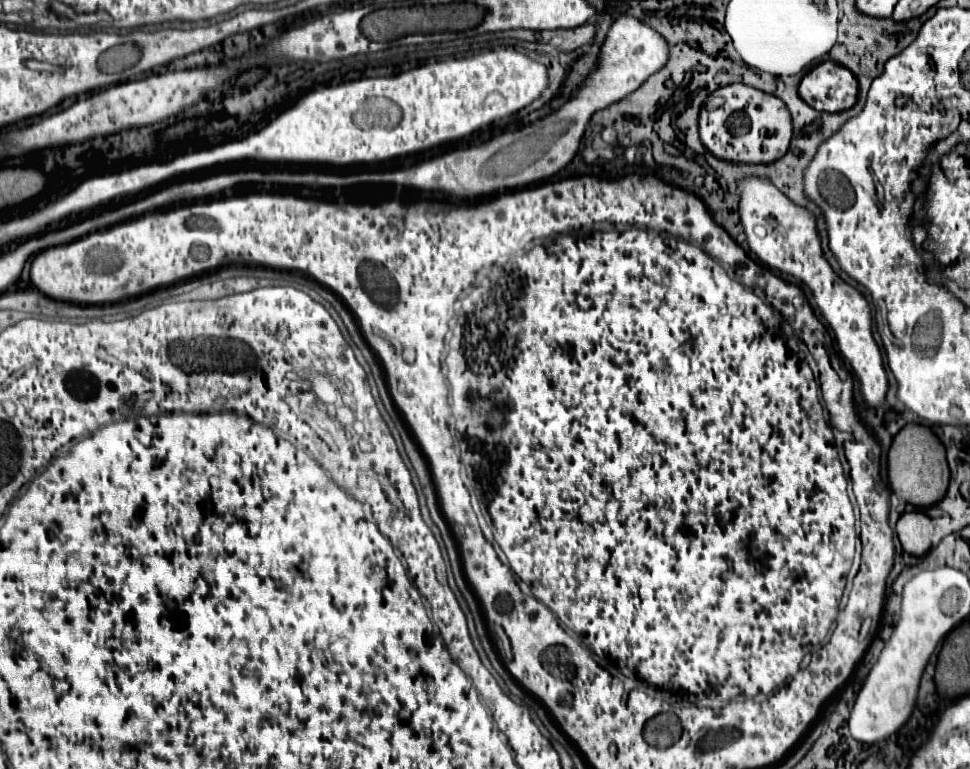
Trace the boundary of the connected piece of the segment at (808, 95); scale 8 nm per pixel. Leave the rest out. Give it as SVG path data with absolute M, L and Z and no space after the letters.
M823 61L803 77L799 97L817 111L845 111L857 101L857 79L847 67Z

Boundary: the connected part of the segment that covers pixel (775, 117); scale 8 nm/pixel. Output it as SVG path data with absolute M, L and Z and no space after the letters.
M733 83L713 91L699 113L703 145L721 159L745 163L771 163L785 155L791 139L791 115L781 99L755 87Z

